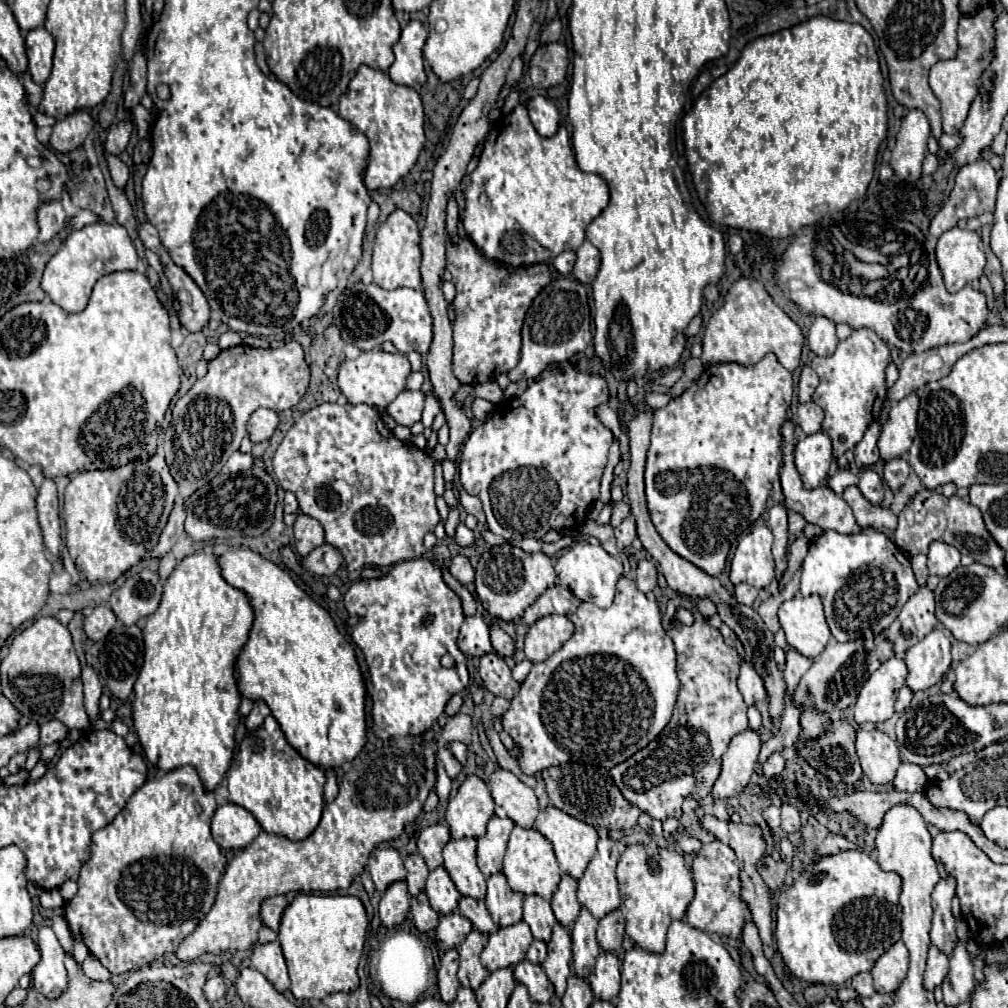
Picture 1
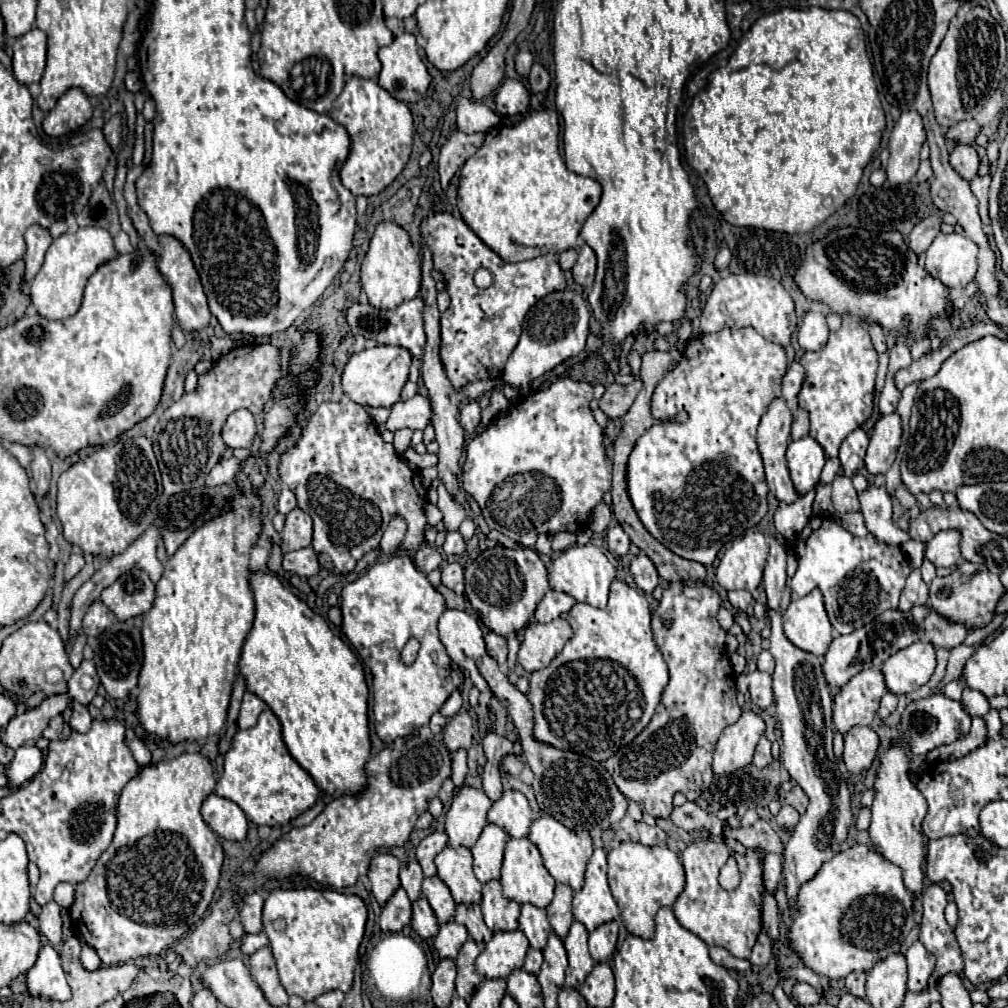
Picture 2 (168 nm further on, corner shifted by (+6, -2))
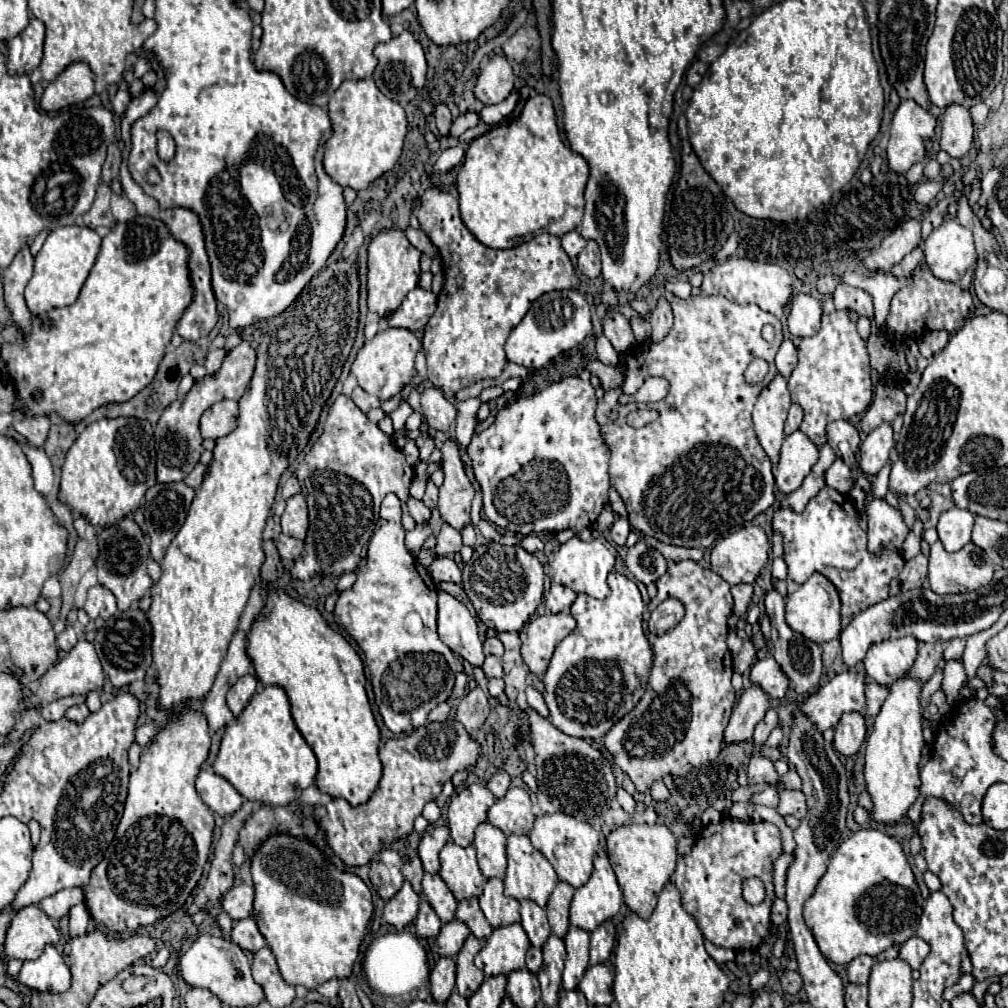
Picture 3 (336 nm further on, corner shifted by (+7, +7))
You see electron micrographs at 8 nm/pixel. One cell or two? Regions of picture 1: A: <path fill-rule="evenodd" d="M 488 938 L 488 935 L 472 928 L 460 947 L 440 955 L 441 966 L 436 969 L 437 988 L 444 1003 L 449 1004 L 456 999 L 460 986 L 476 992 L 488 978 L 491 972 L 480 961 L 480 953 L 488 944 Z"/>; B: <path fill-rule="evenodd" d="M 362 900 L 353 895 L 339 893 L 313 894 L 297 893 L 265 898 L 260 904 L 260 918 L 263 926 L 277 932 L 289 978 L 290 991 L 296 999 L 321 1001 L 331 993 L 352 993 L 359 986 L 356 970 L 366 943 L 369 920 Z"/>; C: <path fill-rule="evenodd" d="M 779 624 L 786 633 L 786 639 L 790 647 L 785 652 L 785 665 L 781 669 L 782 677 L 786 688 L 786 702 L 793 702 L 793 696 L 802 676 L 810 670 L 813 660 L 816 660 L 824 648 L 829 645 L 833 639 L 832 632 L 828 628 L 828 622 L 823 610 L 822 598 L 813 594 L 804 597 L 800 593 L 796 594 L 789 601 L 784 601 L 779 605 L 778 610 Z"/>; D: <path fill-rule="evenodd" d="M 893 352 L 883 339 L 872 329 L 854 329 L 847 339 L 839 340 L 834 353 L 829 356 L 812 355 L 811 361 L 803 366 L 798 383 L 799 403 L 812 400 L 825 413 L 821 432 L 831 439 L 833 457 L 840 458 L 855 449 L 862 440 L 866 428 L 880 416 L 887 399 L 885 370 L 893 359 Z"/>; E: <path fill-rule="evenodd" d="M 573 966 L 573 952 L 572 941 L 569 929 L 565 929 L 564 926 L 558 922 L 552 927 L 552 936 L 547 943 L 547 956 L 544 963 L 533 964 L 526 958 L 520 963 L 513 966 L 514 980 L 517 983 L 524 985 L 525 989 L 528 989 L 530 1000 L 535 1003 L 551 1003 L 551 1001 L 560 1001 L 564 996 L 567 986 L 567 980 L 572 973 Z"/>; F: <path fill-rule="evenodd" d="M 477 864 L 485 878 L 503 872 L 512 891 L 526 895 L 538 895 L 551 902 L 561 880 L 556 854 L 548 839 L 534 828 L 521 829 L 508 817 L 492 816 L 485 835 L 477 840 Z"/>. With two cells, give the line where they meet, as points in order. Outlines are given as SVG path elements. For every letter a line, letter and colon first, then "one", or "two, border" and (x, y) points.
A: two, border (457, 949), (458, 968), (456, 977), (461, 985)
B: two, border (294, 895), (281, 913), (277, 932)
C: two, border (790, 646), (802, 653), (813, 659)
D: two, border (808, 363), (818, 378), (818, 383), (811, 394), (812, 399)
E: two, border (541, 964), (545, 976), (553, 986), (554, 998)
F: two, border (515, 825), (509, 832), (503, 854), (503, 871)

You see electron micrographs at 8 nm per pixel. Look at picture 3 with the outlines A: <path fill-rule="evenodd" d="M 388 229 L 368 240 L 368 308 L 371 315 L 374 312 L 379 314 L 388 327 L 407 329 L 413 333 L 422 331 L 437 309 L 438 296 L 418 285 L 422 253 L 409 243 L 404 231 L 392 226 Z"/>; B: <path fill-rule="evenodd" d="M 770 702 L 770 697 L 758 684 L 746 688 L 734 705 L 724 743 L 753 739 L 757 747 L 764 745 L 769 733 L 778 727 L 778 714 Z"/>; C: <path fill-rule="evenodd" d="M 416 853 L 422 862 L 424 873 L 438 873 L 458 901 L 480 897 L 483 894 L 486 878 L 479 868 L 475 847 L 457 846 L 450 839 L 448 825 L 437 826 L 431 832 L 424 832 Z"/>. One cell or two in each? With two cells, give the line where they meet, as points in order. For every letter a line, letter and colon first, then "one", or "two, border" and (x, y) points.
A: two, border (417, 284), (387, 317), (386, 321)
B: two, border (770, 705), (762, 718), (754, 726), (753, 738)
C: two, border (450, 839), (440, 850), (440, 867), (437, 870), (438, 872)

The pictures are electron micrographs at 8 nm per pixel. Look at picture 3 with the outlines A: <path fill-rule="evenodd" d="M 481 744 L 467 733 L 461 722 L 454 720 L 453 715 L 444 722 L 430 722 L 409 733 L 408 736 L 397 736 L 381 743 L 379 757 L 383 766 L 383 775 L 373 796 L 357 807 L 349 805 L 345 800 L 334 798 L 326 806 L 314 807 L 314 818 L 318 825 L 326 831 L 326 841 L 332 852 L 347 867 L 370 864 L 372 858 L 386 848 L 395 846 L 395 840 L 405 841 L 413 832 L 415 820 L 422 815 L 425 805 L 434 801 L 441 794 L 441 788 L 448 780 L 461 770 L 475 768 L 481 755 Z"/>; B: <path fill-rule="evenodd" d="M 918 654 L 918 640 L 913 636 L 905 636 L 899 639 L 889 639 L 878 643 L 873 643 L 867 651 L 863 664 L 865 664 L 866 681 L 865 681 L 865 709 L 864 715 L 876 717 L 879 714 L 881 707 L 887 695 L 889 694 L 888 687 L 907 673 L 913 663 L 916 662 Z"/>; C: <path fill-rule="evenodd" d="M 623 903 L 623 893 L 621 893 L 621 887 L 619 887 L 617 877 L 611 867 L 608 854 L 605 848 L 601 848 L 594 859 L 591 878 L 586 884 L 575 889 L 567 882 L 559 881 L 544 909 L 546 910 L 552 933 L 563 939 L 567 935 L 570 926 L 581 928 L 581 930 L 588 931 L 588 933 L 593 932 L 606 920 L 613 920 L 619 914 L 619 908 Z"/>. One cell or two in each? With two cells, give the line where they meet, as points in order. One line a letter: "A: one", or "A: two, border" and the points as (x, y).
A: one
B: two, border (866, 678), (872, 678), (878, 683), (888, 686)
C: two, border (575, 889), (569, 904), (570, 925)

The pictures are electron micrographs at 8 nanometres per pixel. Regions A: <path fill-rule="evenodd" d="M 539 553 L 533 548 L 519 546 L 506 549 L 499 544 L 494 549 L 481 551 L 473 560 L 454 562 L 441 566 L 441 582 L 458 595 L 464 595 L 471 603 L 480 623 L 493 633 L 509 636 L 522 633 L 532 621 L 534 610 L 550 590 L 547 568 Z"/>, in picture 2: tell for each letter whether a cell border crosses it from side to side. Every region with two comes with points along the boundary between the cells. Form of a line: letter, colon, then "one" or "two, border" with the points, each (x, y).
A: two, border (463, 563), (464, 579), (464, 594)

